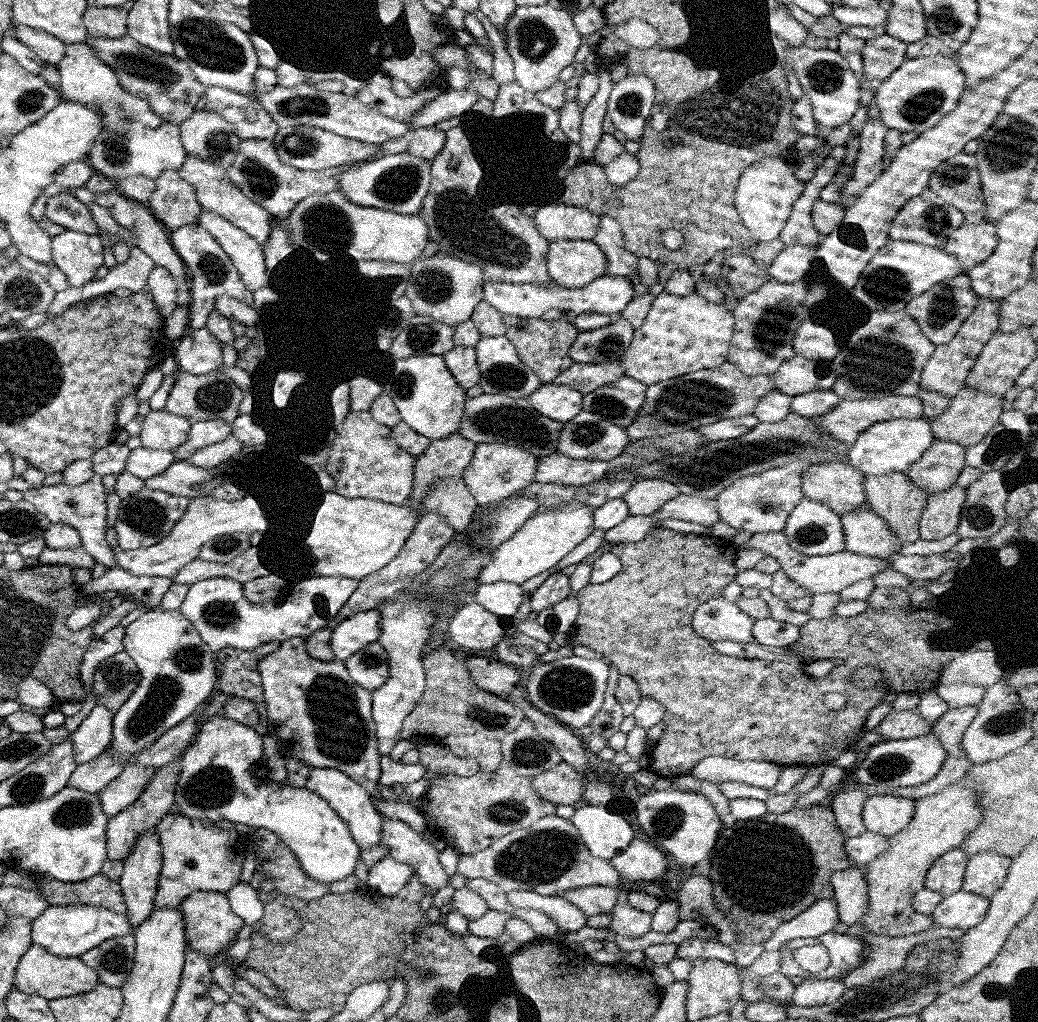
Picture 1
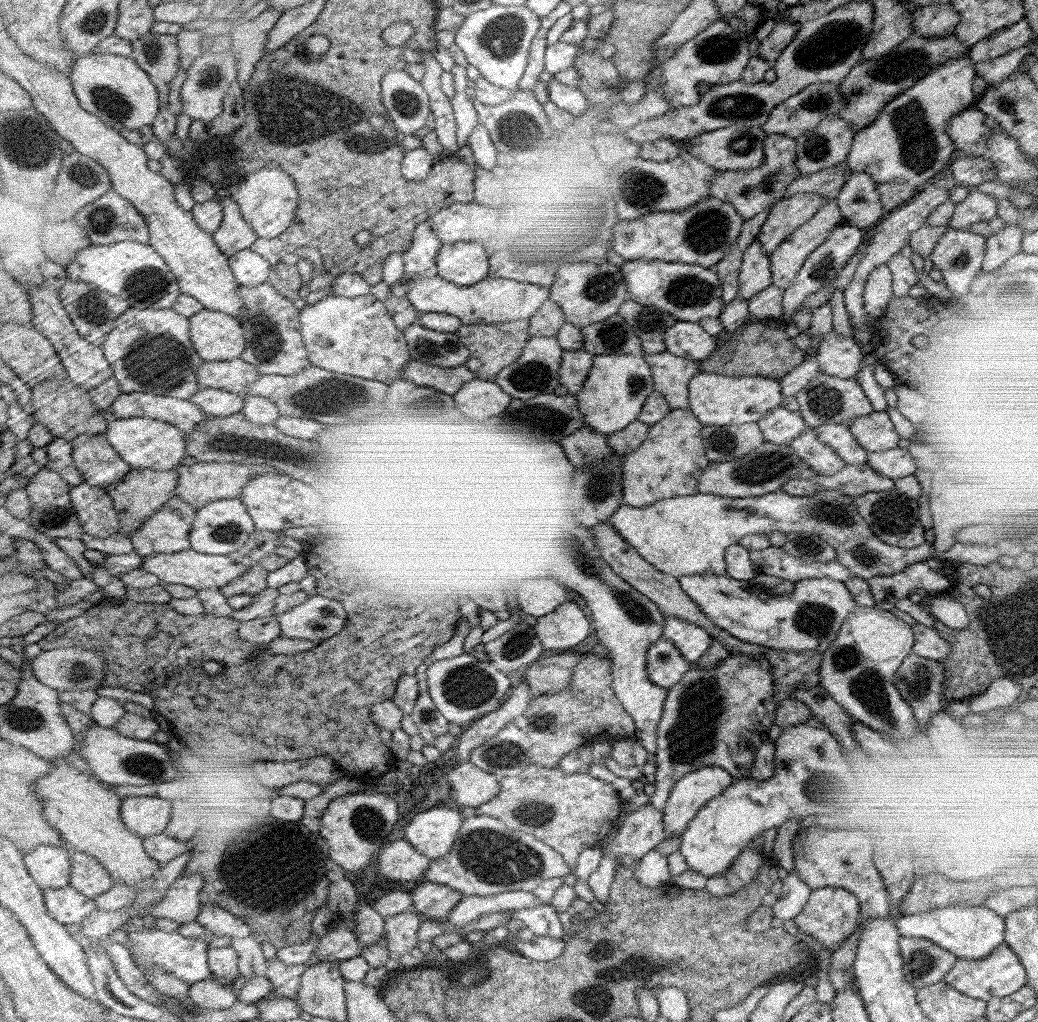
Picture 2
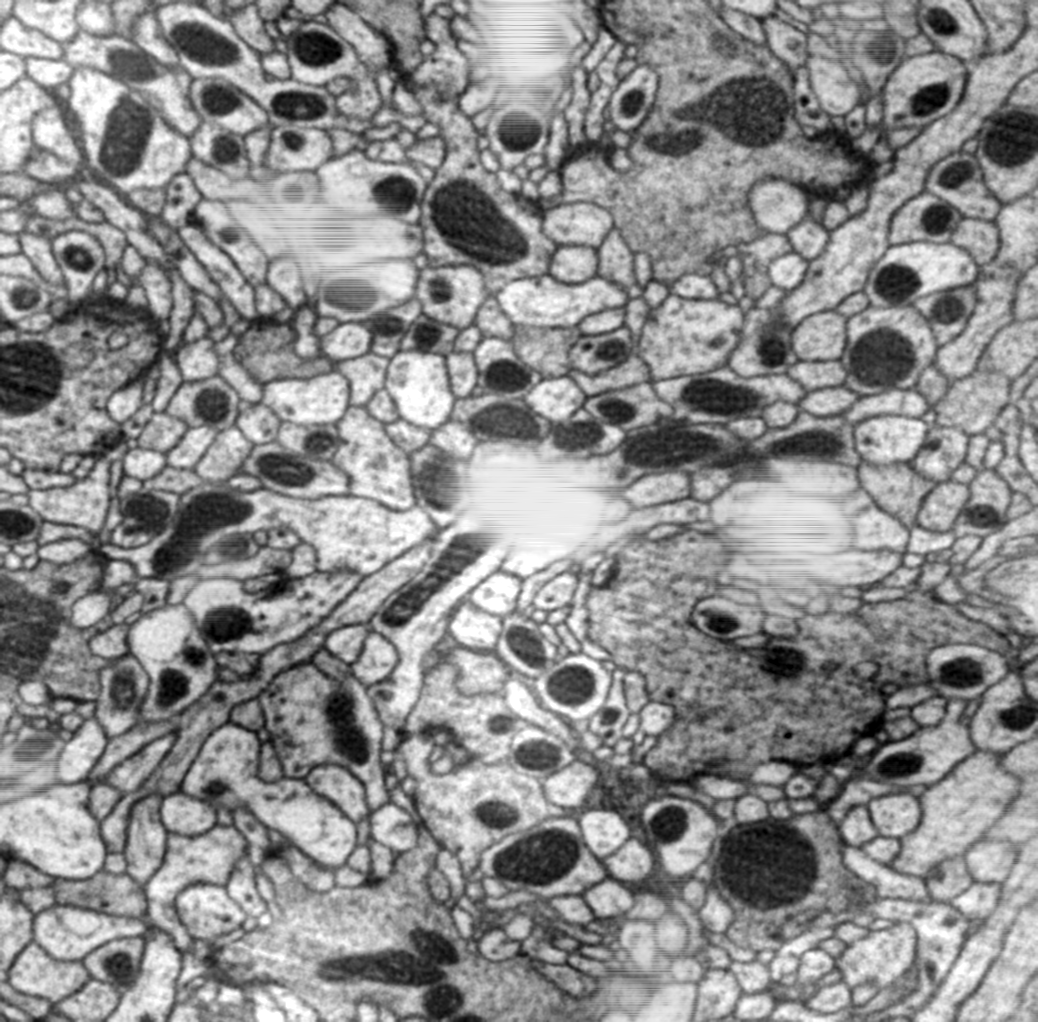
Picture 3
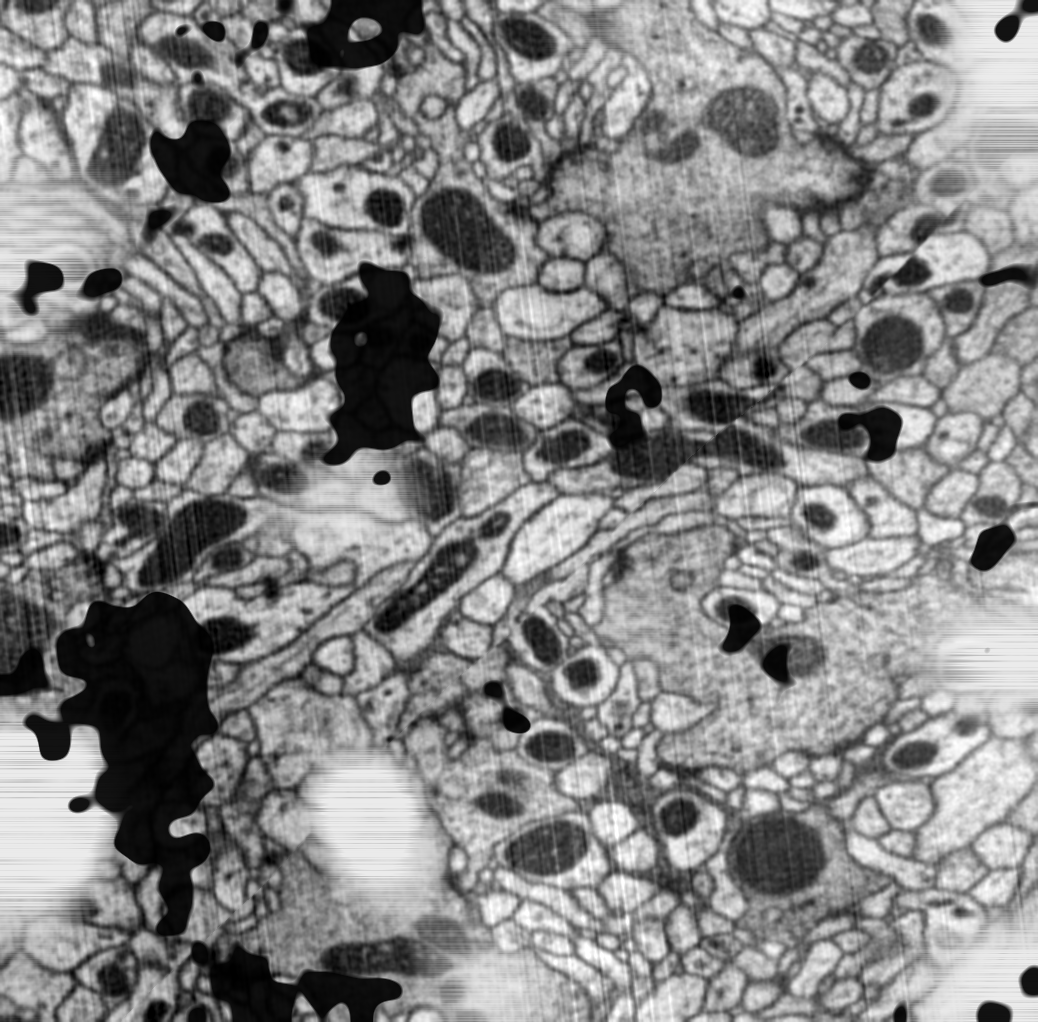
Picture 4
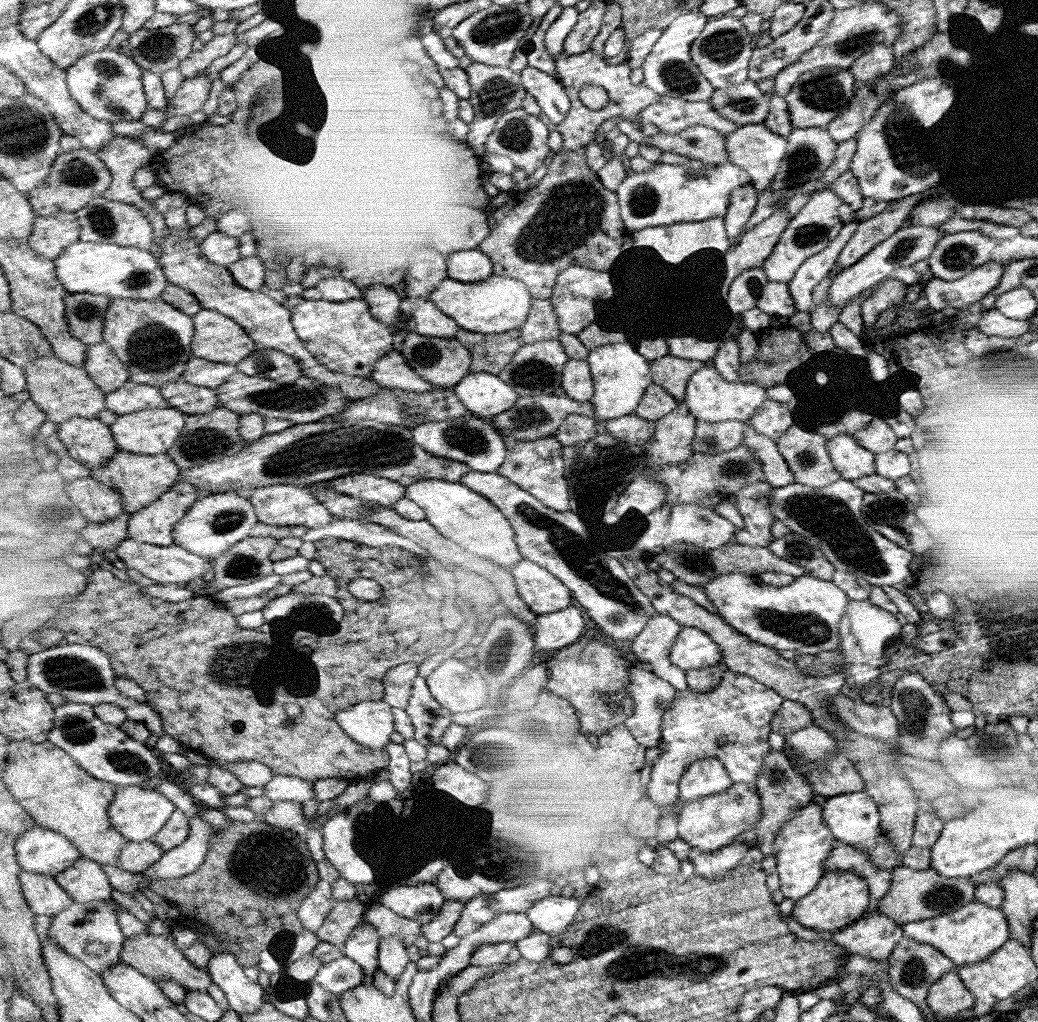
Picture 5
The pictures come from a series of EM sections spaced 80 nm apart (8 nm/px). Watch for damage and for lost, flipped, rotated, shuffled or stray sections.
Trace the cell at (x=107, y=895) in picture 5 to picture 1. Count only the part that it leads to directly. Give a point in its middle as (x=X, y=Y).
(x=946, y=877)

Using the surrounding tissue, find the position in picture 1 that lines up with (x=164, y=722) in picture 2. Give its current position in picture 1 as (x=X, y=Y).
(x=873, y=722)

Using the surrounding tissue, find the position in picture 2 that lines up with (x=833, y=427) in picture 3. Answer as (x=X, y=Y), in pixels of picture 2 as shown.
(x=204, y=427)

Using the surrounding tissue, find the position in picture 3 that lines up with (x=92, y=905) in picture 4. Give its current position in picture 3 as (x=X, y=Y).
(x=102, y=896)

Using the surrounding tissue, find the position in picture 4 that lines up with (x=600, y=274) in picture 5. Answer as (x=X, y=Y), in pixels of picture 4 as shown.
(x=427, y=283)

